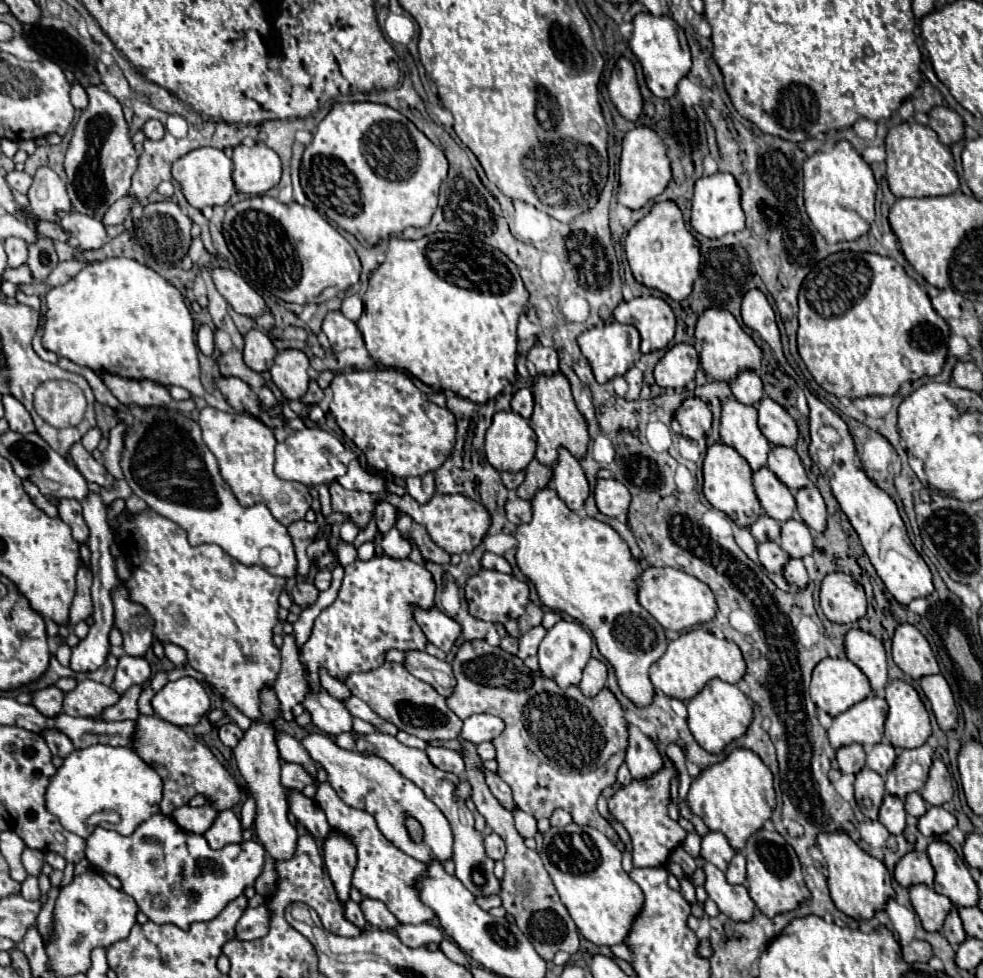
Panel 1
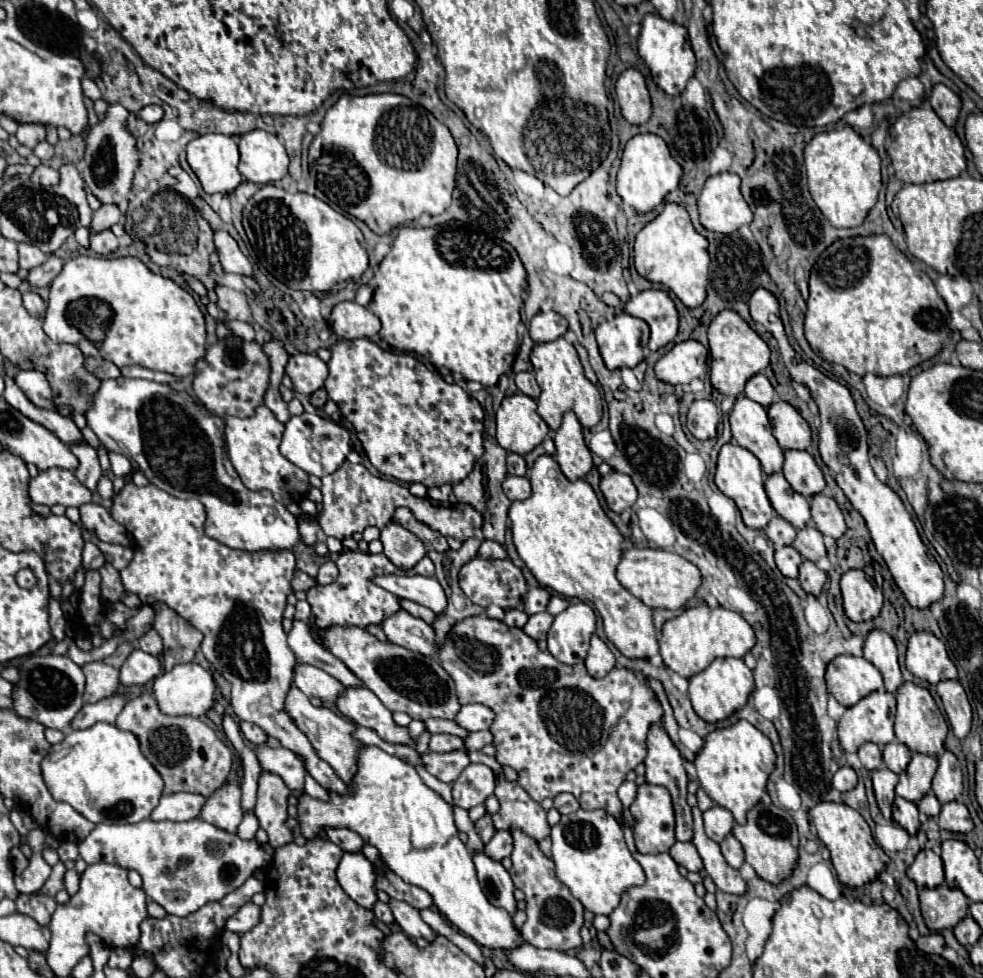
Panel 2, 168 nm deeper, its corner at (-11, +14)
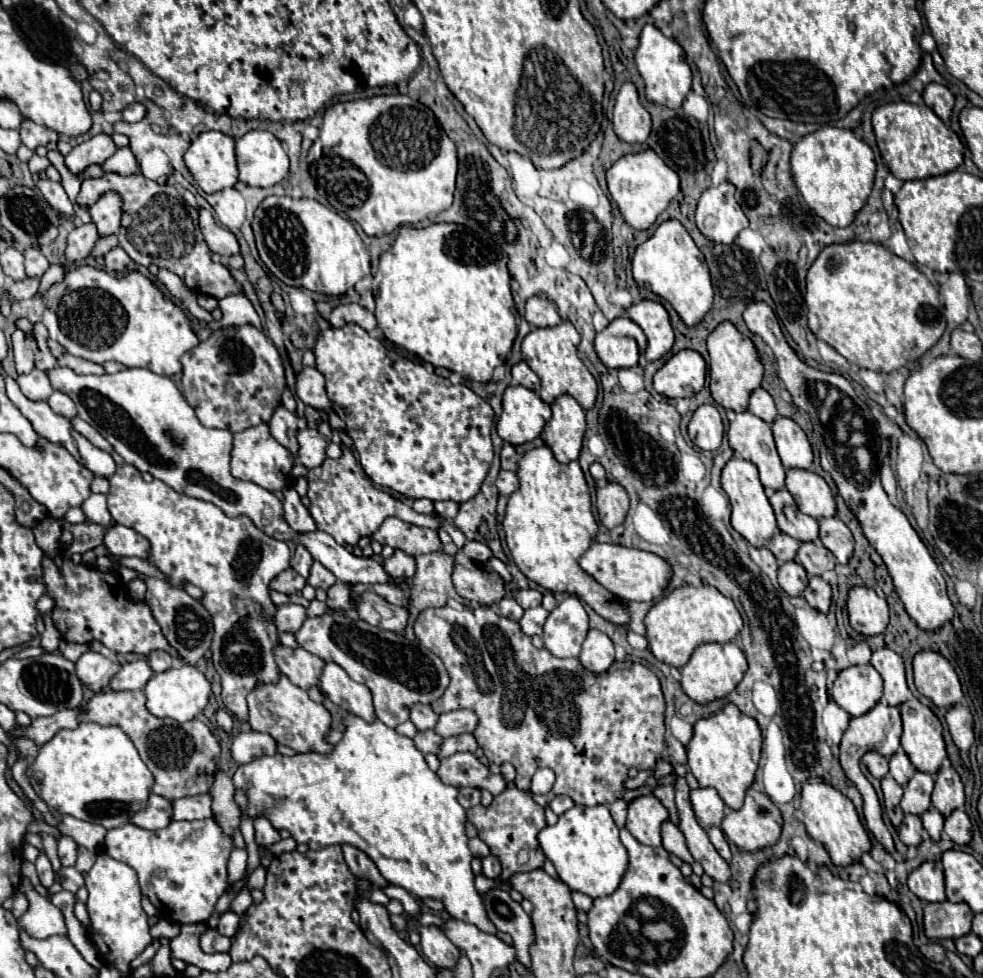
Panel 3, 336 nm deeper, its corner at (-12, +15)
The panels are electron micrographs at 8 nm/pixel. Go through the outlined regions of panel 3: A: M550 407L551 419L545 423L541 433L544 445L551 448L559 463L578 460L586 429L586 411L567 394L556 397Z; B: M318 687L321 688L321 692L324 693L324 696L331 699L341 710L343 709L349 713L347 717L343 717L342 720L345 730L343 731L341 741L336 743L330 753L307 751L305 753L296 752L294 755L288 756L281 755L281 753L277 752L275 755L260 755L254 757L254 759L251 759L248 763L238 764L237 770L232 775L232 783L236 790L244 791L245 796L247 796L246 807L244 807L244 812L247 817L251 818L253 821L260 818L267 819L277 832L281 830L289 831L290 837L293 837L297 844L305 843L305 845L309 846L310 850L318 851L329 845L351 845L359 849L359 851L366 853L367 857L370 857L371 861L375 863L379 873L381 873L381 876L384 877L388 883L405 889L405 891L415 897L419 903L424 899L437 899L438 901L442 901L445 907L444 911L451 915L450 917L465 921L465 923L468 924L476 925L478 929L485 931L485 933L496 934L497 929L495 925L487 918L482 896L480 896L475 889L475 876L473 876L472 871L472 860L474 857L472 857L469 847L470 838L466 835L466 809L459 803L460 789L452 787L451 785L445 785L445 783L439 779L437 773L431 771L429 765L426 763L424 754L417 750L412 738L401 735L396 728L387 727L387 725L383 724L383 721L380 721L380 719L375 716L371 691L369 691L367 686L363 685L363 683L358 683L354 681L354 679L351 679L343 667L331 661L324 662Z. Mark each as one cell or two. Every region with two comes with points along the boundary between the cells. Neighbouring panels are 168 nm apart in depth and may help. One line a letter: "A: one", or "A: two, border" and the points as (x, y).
A: one
B: two, border (349, 714), (357, 714), (368, 721), (374, 715)

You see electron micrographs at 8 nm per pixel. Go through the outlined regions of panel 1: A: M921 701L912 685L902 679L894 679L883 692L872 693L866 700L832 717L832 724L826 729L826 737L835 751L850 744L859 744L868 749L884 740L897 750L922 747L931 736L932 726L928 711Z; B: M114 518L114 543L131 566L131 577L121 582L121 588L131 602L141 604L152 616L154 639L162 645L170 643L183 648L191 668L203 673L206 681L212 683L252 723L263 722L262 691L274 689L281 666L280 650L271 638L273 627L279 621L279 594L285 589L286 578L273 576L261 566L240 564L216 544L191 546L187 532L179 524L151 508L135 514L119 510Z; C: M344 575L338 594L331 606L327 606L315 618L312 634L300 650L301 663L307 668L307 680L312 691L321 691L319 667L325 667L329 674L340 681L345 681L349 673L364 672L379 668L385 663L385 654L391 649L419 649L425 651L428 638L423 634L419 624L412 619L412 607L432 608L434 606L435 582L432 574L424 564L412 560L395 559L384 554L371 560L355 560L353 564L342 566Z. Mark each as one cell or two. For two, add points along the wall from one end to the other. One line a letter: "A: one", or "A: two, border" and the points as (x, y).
A: two, border (883, 692), (887, 705), (883, 724), (883, 737), (885, 739)
B: one
C: one

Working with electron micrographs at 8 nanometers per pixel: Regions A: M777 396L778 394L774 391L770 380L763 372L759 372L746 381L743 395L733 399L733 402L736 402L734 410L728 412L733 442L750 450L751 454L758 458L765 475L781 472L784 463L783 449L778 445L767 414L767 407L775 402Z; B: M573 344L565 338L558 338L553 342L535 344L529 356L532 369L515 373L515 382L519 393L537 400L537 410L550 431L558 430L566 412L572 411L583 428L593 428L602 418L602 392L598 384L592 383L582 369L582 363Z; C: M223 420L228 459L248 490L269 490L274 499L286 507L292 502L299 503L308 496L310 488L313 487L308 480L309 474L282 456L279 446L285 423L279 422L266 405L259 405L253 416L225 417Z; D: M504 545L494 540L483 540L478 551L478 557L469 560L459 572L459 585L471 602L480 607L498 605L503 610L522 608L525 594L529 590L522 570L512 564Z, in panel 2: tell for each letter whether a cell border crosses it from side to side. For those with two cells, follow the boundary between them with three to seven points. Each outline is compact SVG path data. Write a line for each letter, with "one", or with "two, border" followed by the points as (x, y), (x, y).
A: two, border (743, 395), (755, 401), (766, 407)
B: two, border (531, 369), (540, 389), (537, 400)
C: one
D: two, border (478, 556), (493, 558), (507, 558)

